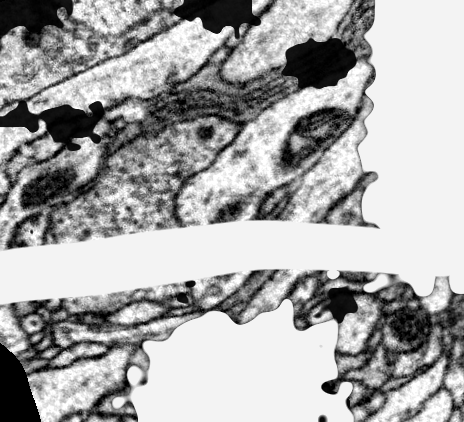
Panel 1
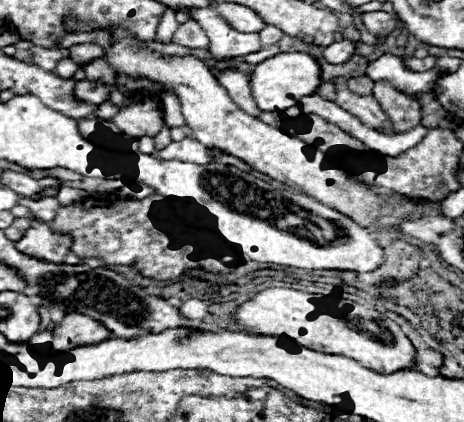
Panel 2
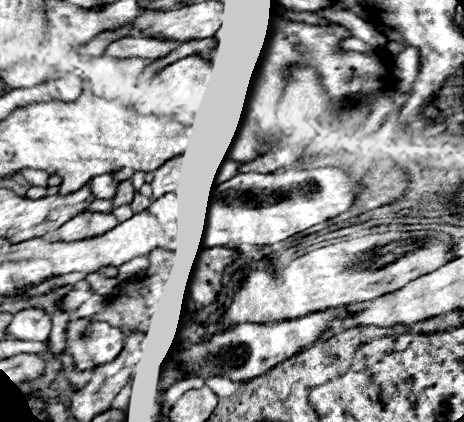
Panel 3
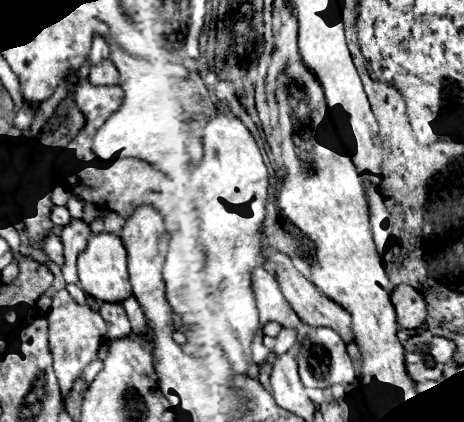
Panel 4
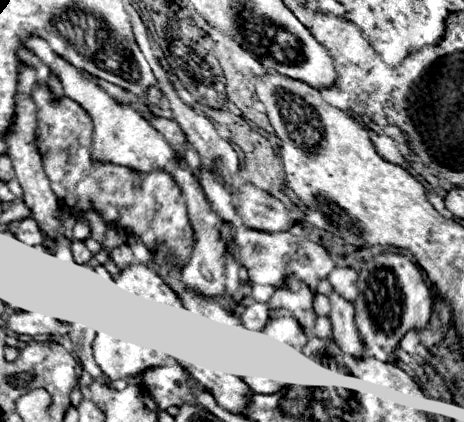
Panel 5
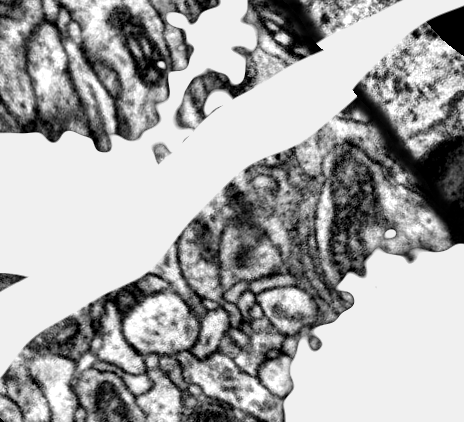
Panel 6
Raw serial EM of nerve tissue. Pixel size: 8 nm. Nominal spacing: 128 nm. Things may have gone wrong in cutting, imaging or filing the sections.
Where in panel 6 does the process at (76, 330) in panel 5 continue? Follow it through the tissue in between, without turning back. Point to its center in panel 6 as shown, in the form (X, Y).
(115, 351)

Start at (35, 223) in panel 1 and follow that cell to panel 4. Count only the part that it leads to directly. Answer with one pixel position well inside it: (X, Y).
(323, 359)

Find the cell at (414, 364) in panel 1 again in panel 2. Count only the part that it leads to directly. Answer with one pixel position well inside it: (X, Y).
(379, 23)

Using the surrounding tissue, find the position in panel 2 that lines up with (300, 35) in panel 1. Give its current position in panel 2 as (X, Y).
(366, 333)

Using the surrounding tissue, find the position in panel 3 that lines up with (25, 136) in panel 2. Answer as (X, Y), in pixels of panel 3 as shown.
(5, 269)

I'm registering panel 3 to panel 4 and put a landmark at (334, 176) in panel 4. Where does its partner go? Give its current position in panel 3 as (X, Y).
(273, 307)

